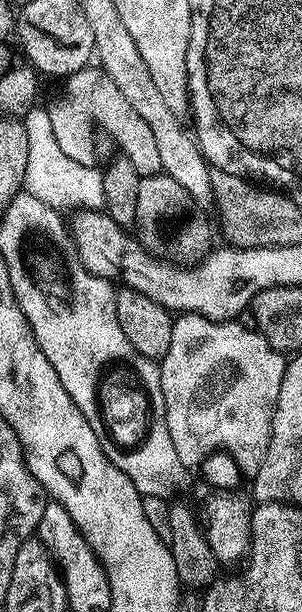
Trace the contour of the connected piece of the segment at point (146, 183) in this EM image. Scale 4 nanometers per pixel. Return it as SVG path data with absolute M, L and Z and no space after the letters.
M163 173L146 175L138 185L138 217L134 235L161 263L171 263L181 269L195 267L214 249L214 223L210 215L208 220L207 214L209 212L196 204L194 197L190 197L174 177Z

